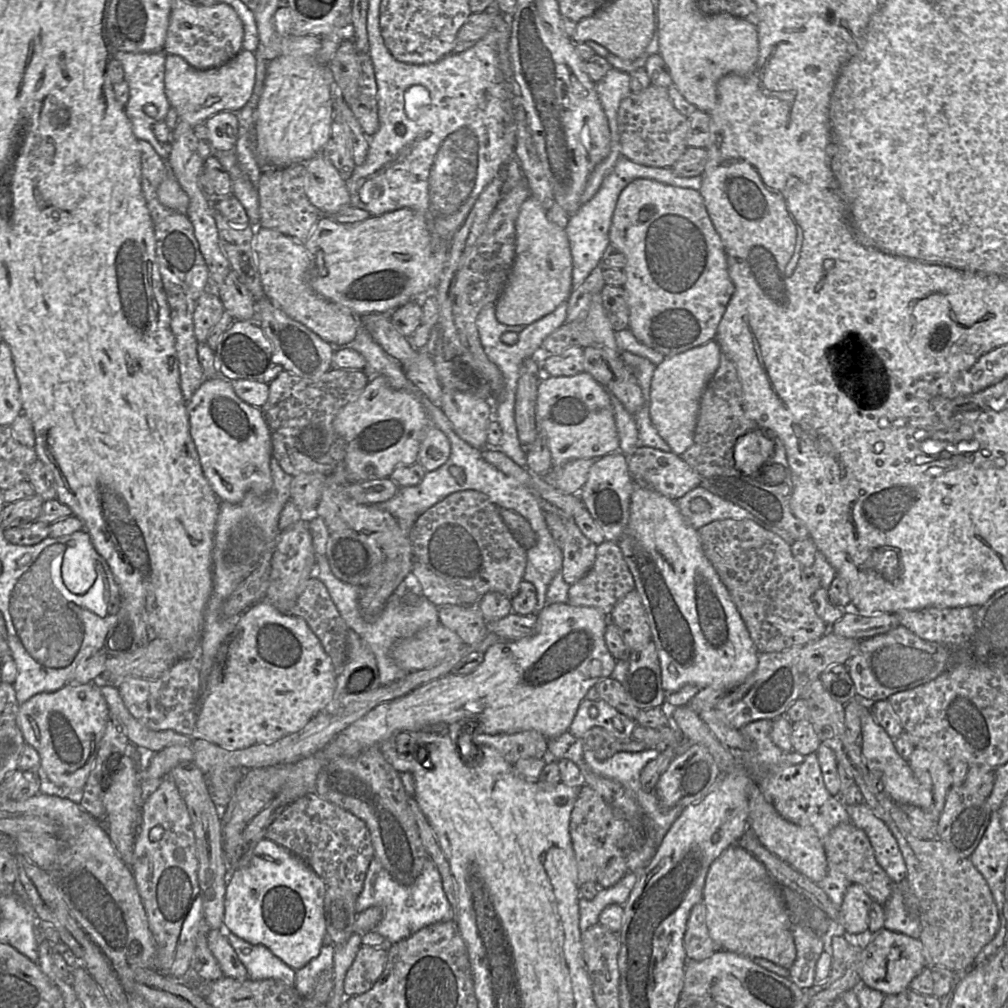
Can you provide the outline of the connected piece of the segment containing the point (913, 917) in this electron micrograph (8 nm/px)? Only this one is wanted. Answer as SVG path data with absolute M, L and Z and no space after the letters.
M894 885L887 901L882 905L884 928L919 938L921 923L918 913L909 912L904 903L901 885Z

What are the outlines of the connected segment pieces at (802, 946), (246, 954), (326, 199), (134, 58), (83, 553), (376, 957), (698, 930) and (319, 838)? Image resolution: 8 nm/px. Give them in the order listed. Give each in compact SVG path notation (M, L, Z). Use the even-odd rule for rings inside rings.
M792 924L792 933L796 947L796 959L791 968L786 969L764 958L753 958L755 964L788 978L797 987L806 990L812 987L815 967L824 951L824 939L814 930L800 924Z
M227 933L227 936L251 979L278 979L295 986L296 970L286 965L267 947L251 944L233 933Z
M319 153L305 162L305 192L310 202L322 216L333 216L343 206L350 204L350 194L346 181L340 176L335 166Z
M111 48L111 57L119 60L124 69L124 80L129 87L129 99L124 110L131 122L134 135L138 140L141 139L150 143L154 150L167 163L169 145L161 144L153 132L153 125L163 121L170 109L170 103L165 92L166 53L164 51L149 53L113 52ZM147 104L152 104L156 107L156 116L150 117L145 113L144 108Z
M79 531L79 539L68 547L63 556L62 579L66 587L75 594L86 593L94 584L98 574L98 563L102 562L95 550L89 533Z
M362 945L346 972L344 979L345 994L356 996L370 990L383 973L387 960L387 947Z
M701 900L690 911L683 938L685 954L689 960L701 961L723 950L710 937L705 915L705 904Z
M310 792L289 805L269 826L265 838L306 862L327 887L350 892L355 900L363 889L374 857L371 835L365 822L316 792Z

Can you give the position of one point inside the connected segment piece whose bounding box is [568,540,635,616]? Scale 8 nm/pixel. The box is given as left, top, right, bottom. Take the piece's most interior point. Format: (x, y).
(609, 579)

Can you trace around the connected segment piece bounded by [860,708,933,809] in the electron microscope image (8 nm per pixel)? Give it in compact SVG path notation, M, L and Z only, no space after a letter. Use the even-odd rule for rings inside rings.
M870 708L860 709L862 728L862 755L870 773L877 780L877 785L897 804L910 804L921 809L929 809L933 798L929 790L920 786L914 777L908 761L896 751L894 740L875 720Z

